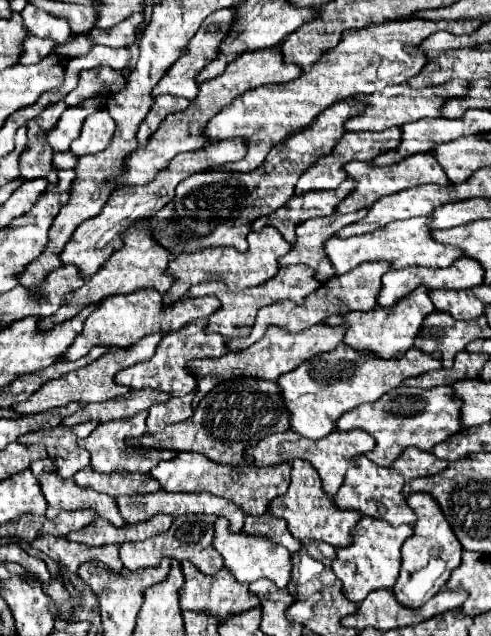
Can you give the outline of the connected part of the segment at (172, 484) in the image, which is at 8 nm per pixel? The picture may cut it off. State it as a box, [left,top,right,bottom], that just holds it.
[149,454,291,516]

